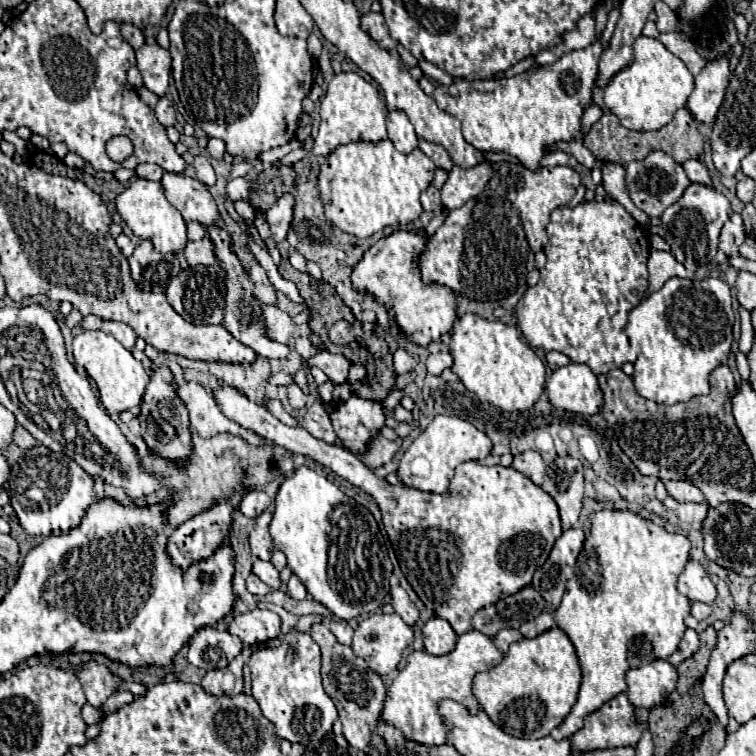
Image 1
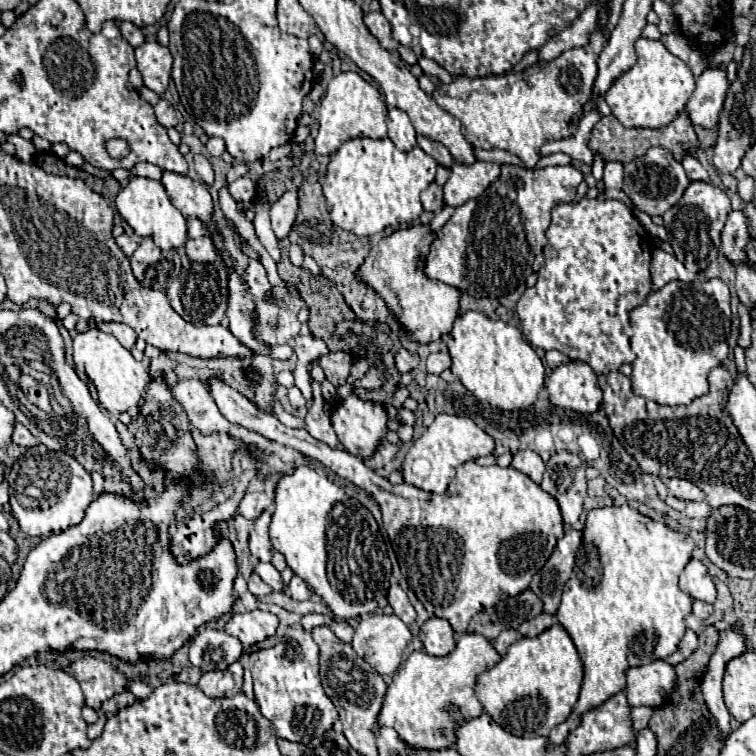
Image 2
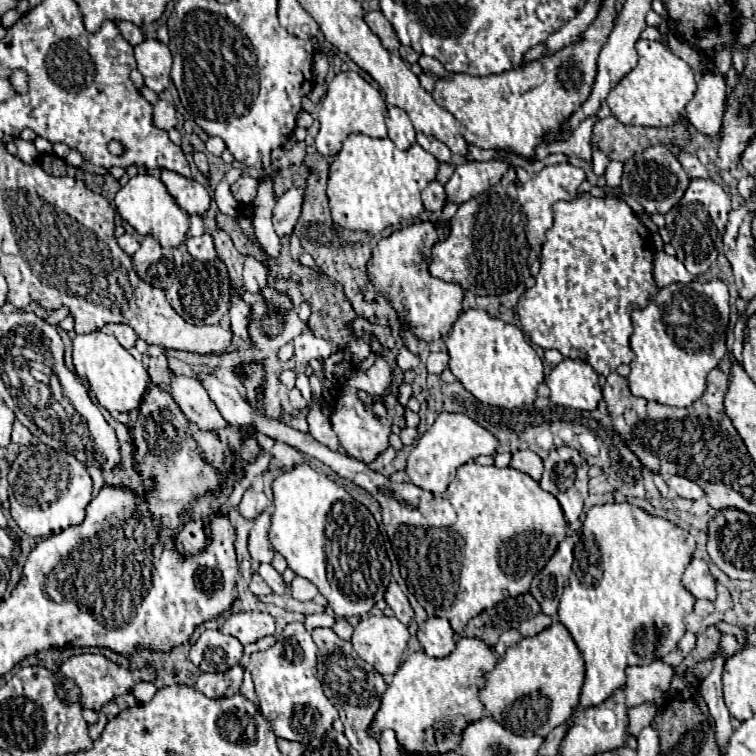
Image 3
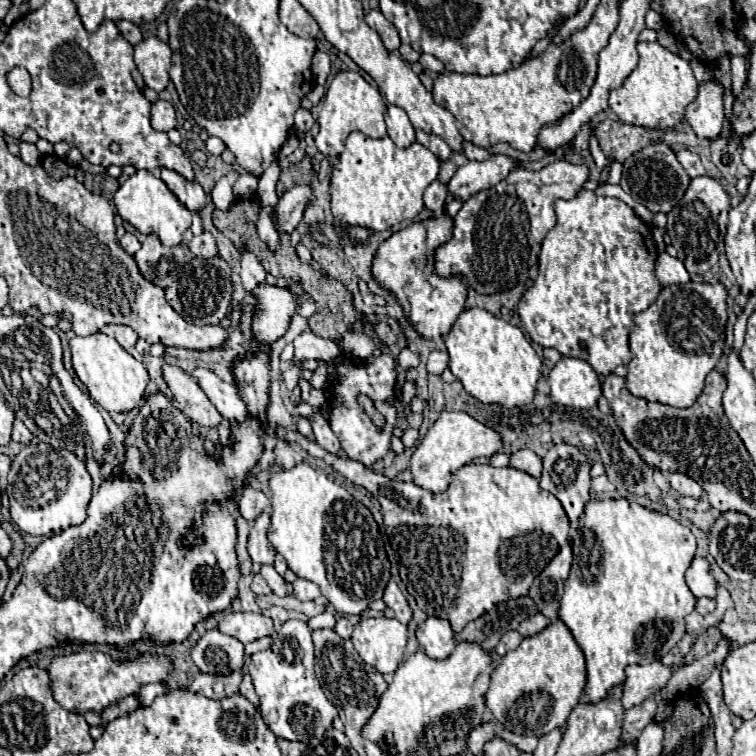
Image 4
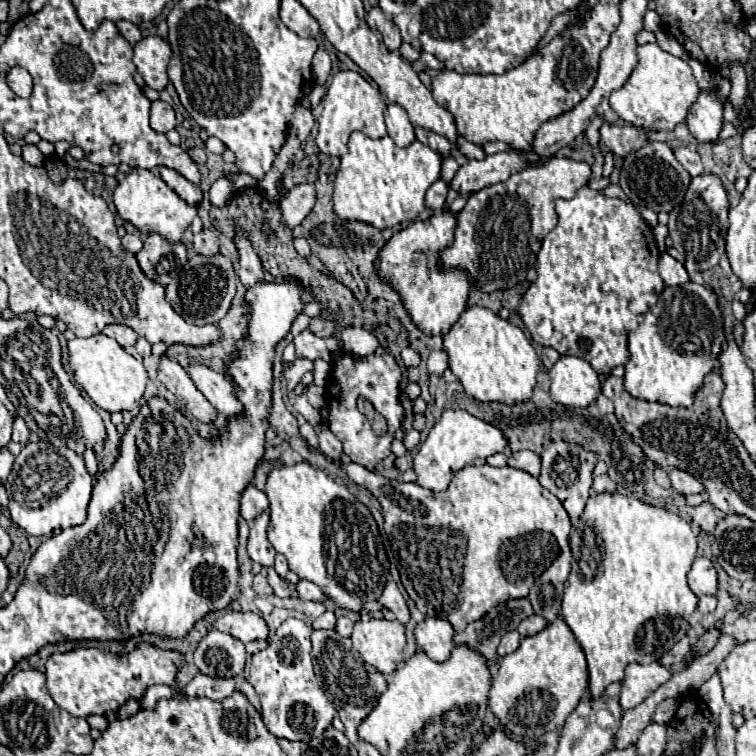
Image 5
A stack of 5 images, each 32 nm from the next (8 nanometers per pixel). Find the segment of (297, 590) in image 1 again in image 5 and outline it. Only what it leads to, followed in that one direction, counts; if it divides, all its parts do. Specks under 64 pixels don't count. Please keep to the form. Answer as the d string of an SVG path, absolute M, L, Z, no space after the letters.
M300 580L296 584L296 588L298 588L298 594L300 594L302 600L324 600L326 598L324 592L322 592L322 588L316 586L316 584L312 584L310 580Z

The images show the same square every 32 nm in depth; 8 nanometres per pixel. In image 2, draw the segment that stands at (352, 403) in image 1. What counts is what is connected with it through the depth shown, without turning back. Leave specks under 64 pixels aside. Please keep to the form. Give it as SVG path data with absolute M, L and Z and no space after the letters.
M354 390L338 404L338 408L332 412L330 416L332 420L332 426L336 430L336 436L340 440L340 444L344 446L346 452L354 454L354 456L360 456L362 460L370 460L374 456L374 452L382 446L384 438L386 438L386 432L388 432L388 414L384 410L382 404L376 404L376 402L364 402L360 400Z

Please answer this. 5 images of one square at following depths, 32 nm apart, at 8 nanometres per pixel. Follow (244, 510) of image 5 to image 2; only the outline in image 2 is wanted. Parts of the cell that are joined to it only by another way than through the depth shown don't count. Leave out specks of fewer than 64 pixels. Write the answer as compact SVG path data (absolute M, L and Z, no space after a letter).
M246 492L242 502L240 502L240 508L238 512L248 518L248 520L254 520L258 518L266 508L270 506L270 498L264 494L264 492Z

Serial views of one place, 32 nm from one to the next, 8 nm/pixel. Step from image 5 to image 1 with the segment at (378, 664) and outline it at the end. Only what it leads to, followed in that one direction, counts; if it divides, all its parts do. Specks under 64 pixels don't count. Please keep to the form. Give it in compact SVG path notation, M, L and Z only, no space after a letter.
M372 614L366 620L362 620L358 624L358 628L354 630L352 650L356 656L364 658L374 672L384 676L384 674L390 674L398 668L398 664L402 660L402 652L406 650L406 646L412 640L414 640L412 628L398 614Z

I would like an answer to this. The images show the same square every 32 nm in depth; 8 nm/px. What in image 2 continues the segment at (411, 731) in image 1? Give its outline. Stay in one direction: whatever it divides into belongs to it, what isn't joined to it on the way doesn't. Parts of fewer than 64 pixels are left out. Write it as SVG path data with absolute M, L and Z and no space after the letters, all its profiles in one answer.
M462 634L456 650L442 658L428 656L426 652L412 652L386 690L378 716L378 728L394 728L400 740L404 740L404 744L410 748L454 748L456 744L452 744L452 732L456 732L456 720L444 712L444 704L456 704L456 708L460 708L468 720L480 716L484 708L474 692L476 682L482 672L494 668L498 662L500 654L480 634Z

